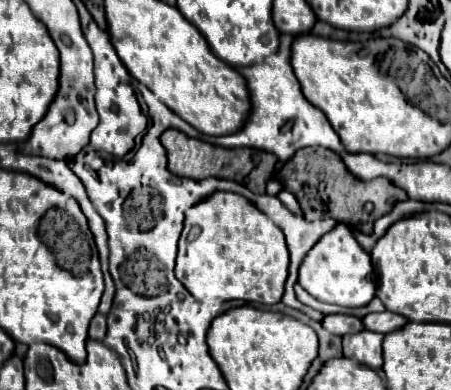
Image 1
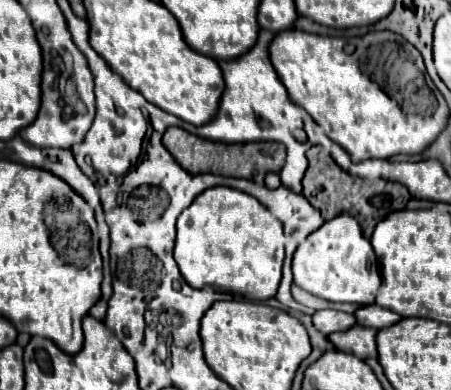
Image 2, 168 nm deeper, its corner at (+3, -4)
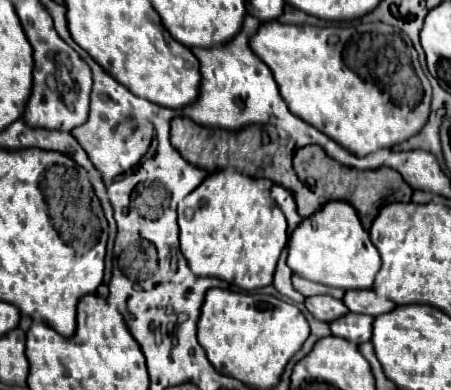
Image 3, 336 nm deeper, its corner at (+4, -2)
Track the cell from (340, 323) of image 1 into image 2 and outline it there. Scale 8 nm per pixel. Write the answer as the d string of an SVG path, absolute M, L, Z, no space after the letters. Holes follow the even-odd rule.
M322 309L312 315L312 323L318 331L322 331L324 335L330 335L334 331L350 329L356 323L356 317L344 311L336 311L336 309Z

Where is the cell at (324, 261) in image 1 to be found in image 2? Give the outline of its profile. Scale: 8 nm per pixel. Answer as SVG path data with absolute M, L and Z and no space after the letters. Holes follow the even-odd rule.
M338 215L316 229L316 233L308 235L294 253L292 273L294 283L304 291L328 301L348 301L356 305L374 303L382 283L378 257L352 215Z

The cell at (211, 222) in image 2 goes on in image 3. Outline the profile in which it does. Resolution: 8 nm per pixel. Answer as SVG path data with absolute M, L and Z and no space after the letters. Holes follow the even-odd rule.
M223 169L211 173L195 191L179 203L179 241L183 257L191 271L199 277L217 277L237 285L243 291L255 291L273 283L273 273L279 255L287 243L287 221L273 197L269 195L271 181L251 179L237 169Z

